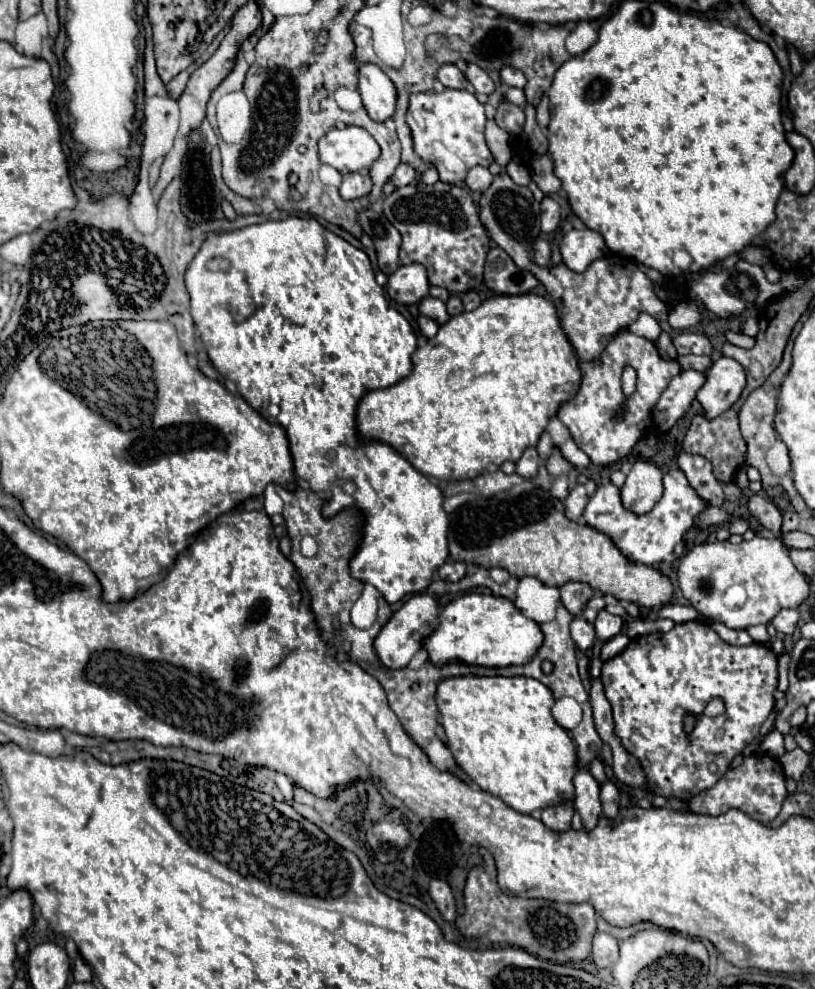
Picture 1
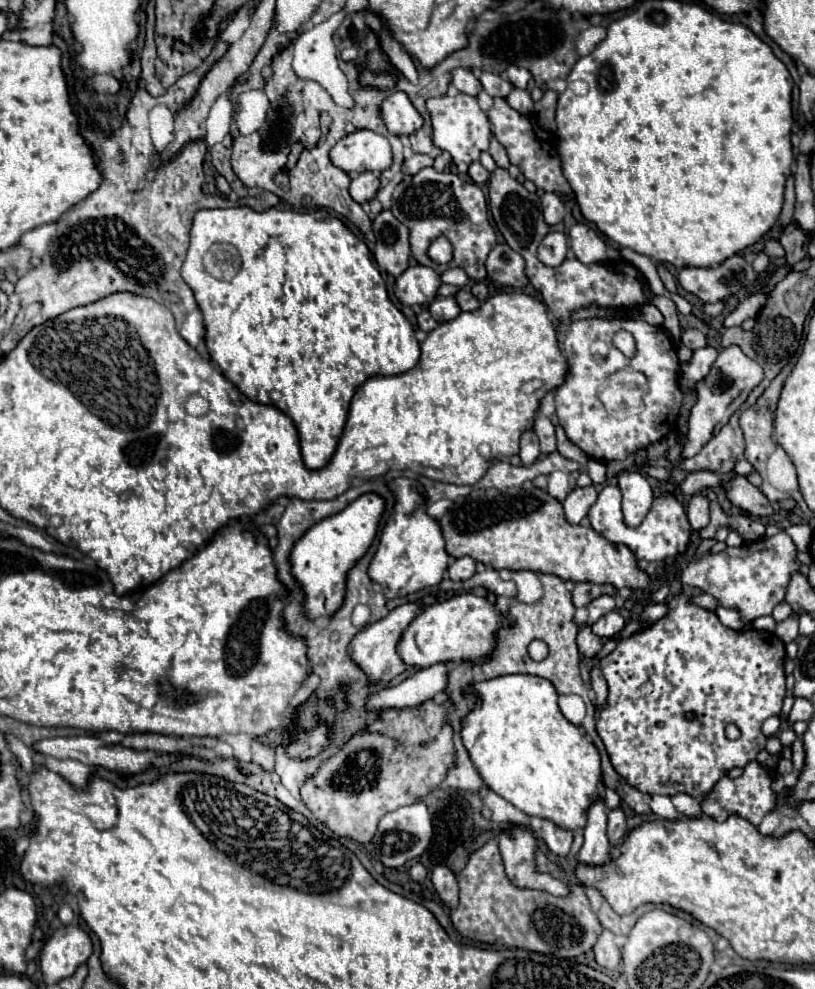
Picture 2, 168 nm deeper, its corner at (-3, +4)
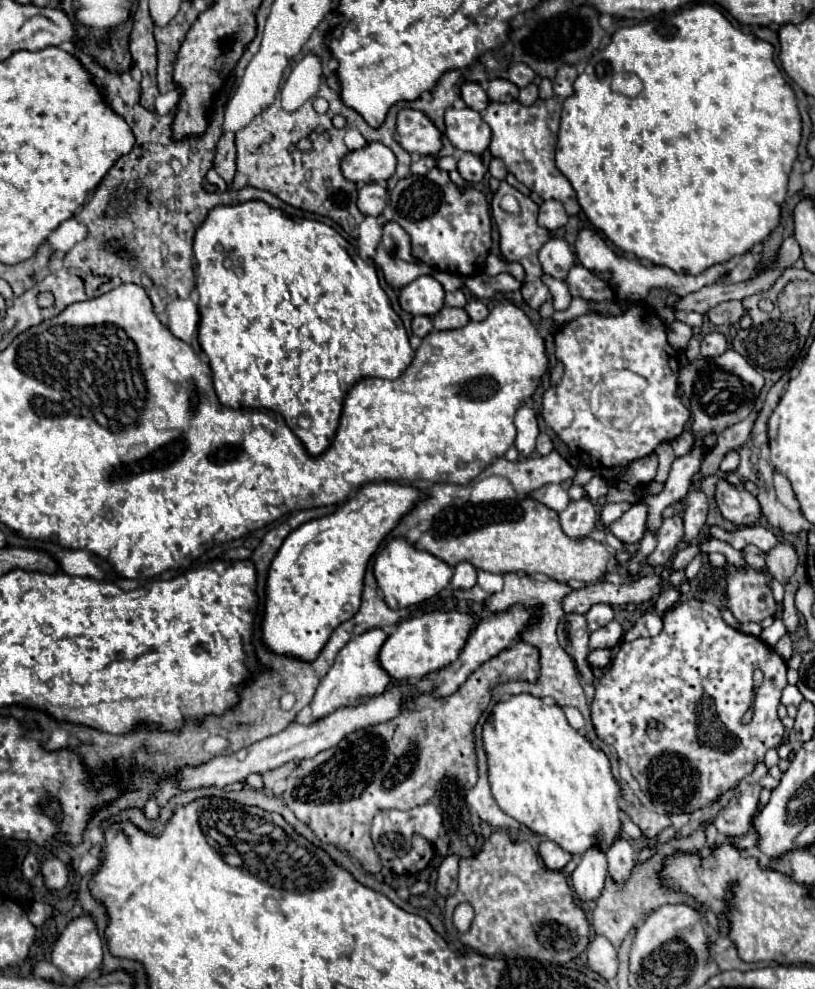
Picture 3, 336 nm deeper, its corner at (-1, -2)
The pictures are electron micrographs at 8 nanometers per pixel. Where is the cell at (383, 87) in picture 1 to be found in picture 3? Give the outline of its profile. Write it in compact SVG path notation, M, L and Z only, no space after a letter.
M400 109L396 117L396 133L398 143L408 153L420 153L420 155L432 155L440 149L440 131L434 127L434 123L416 109Z

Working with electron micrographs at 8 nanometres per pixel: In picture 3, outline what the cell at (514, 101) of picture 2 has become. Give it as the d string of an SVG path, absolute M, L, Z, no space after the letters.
M528 85L528 87L524 87L524 89L520 89L520 97L518 97L518 101L522 103L522 105L532 105L534 101L538 99L538 87L536 85Z

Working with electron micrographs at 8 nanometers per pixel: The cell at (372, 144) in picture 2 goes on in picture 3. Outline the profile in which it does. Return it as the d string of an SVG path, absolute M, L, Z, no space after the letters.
M368 143L362 149L350 151L342 159L342 173L354 183L374 183L386 181L394 175L396 157L382 143Z

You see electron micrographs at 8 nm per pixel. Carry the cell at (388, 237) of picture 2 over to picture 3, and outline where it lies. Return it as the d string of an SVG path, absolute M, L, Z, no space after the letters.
M388 221L384 227L382 241L376 249L374 263L382 269L388 285L402 289L420 275L430 275L432 267L420 263L410 251L408 233L394 221Z

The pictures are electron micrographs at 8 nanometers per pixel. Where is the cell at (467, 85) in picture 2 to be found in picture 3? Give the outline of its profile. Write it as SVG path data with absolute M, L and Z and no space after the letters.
M462 83L460 95L462 95L464 103L466 103L468 107L472 107L474 111L482 111L482 109L486 109L488 103L490 103L486 91L484 91L478 83Z

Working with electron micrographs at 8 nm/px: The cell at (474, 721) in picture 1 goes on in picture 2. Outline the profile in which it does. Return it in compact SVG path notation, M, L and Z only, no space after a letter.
M504 675L474 685L480 695L474 711L464 719L462 741L470 753L474 767L480 771L484 783L530 817L554 821L562 829L584 829L588 809L600 799L598 785L602 783L600 753L592 741L584 737L580 727L572 725L558 707L558 693L554 685L534 675Z

